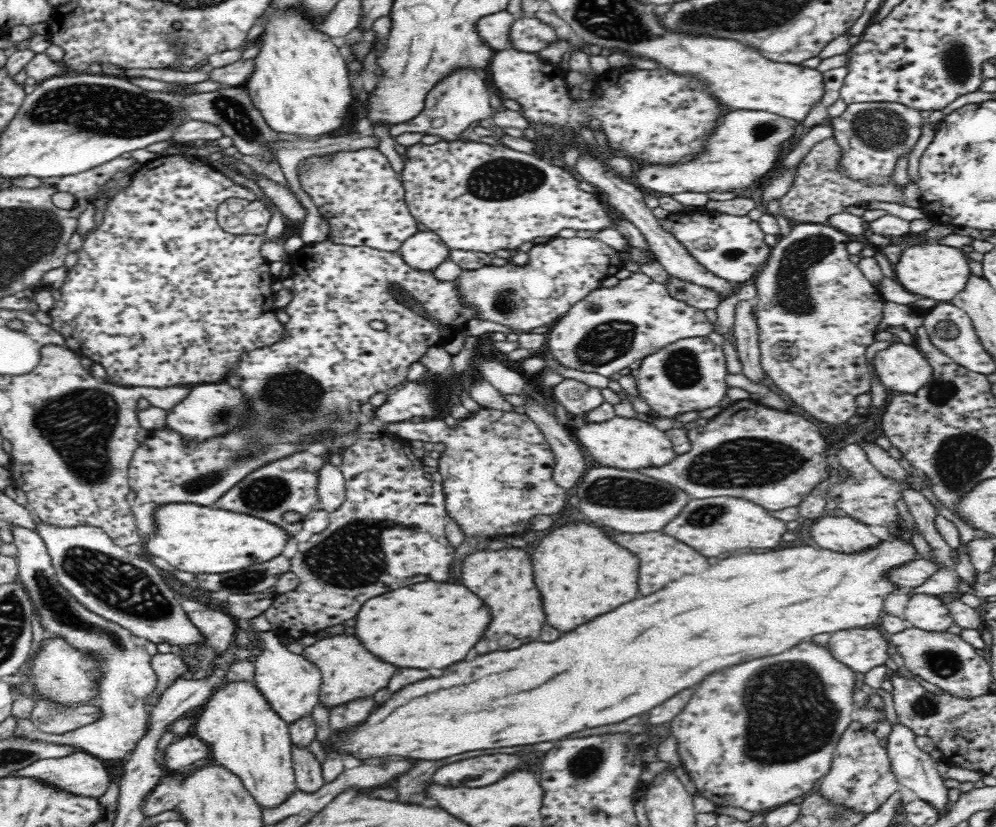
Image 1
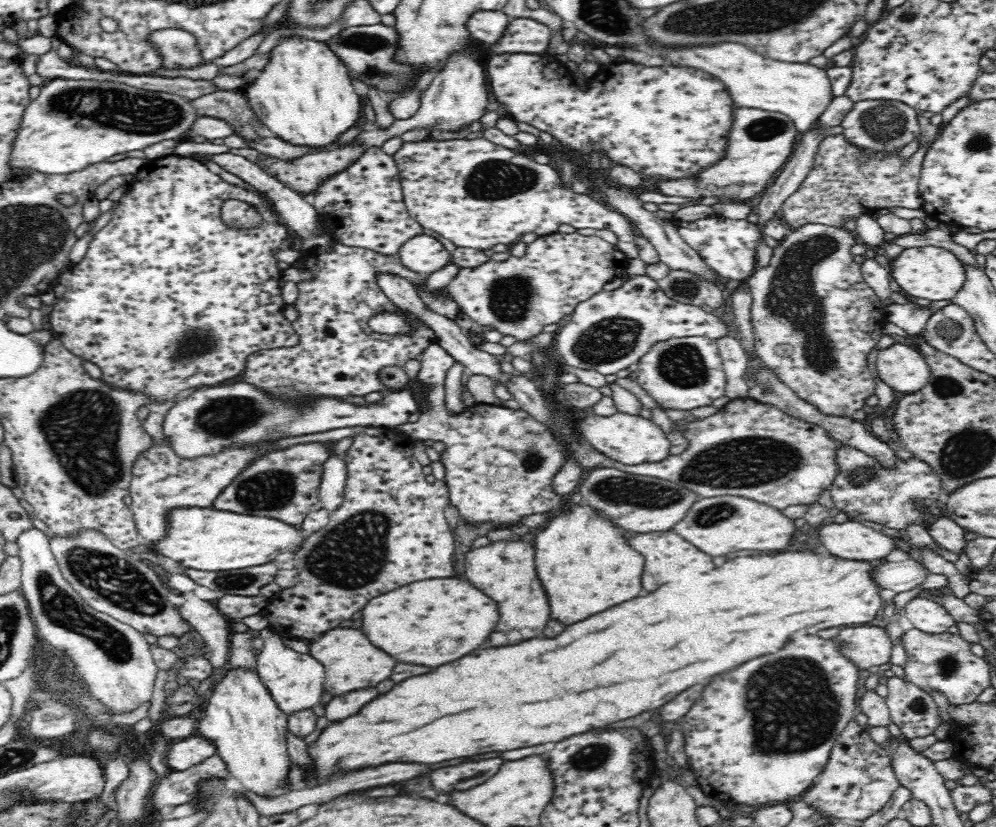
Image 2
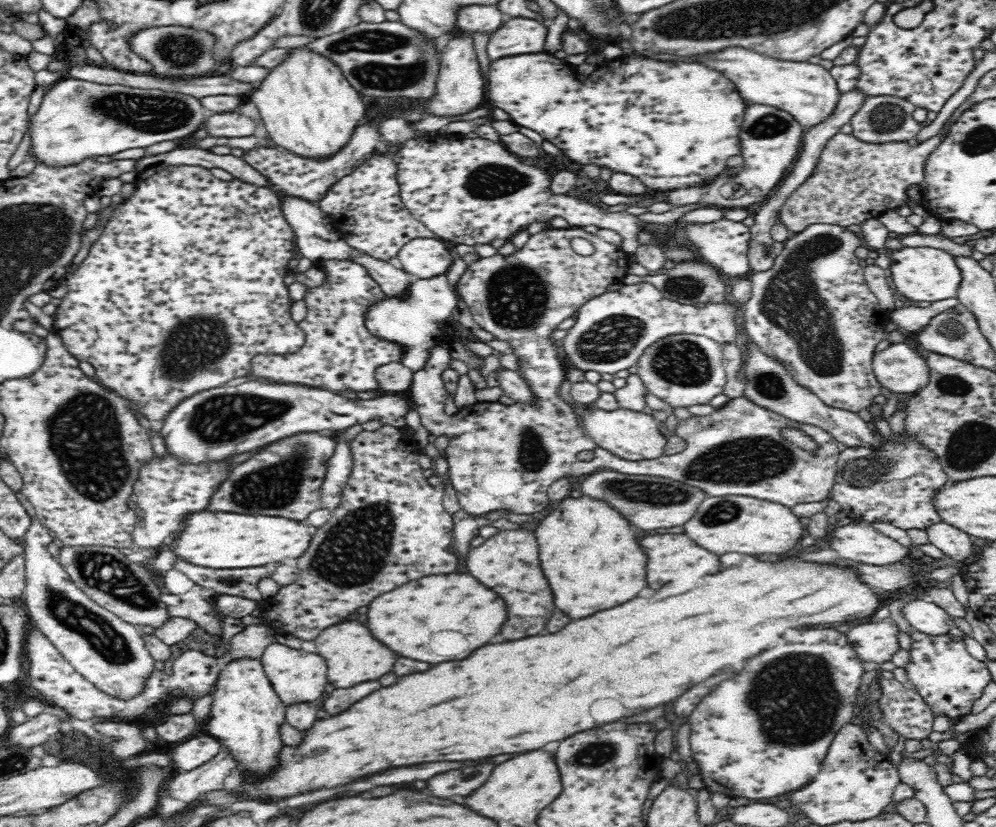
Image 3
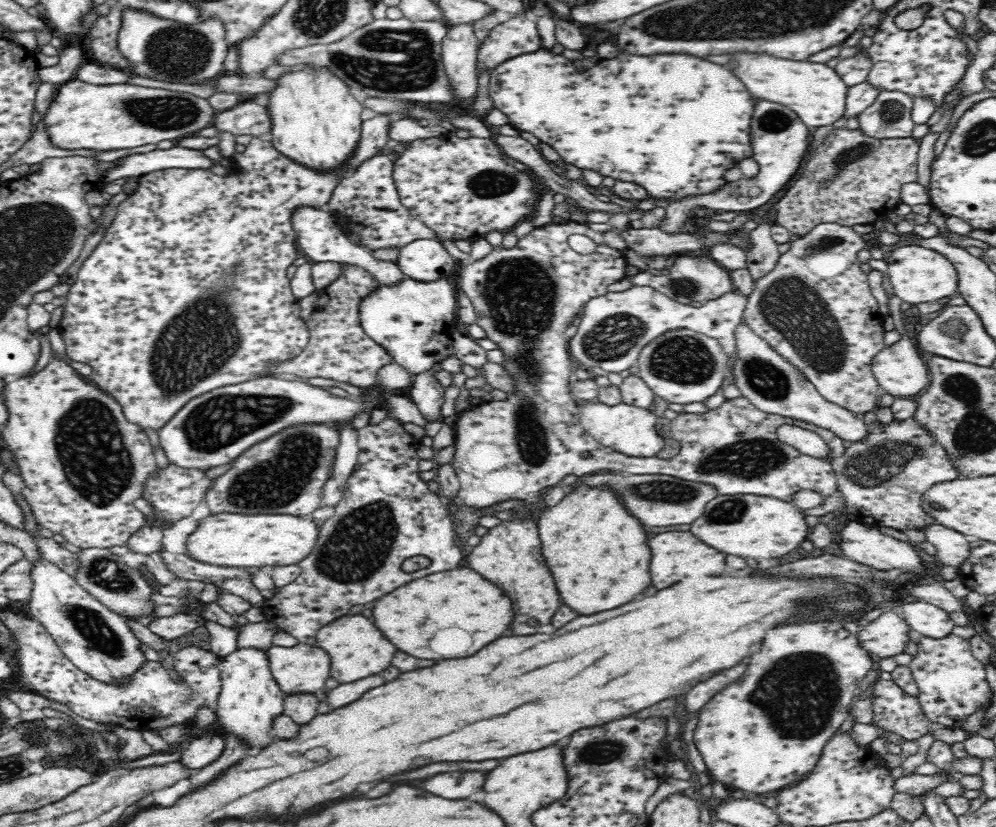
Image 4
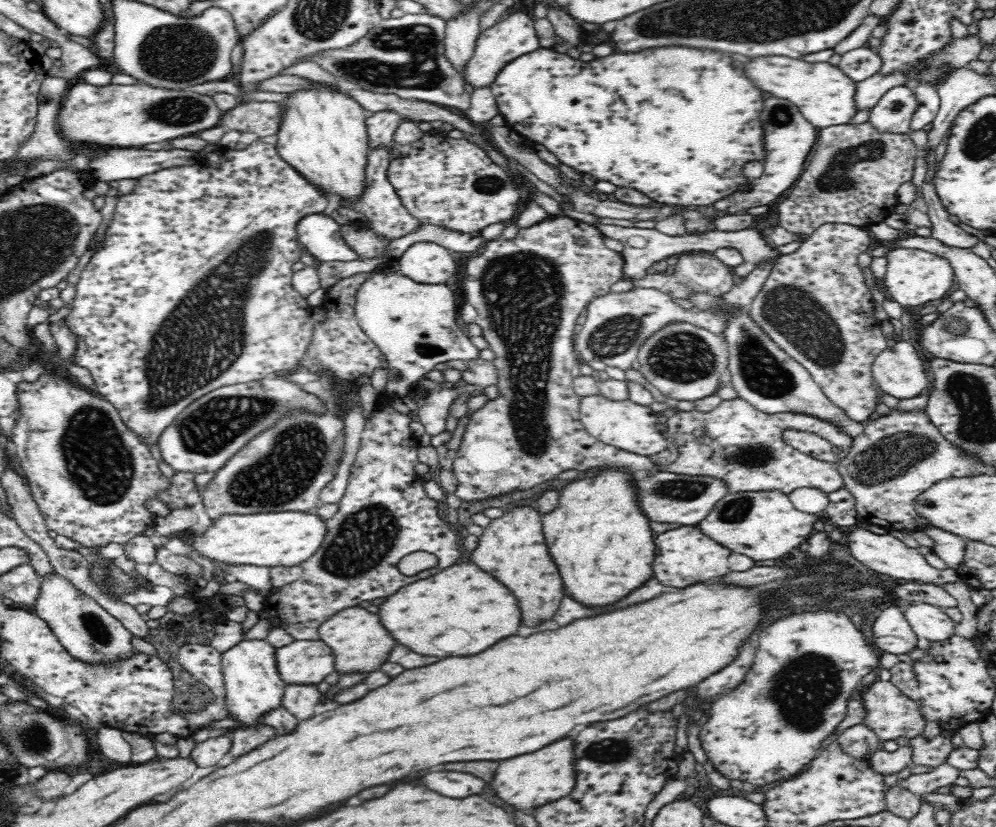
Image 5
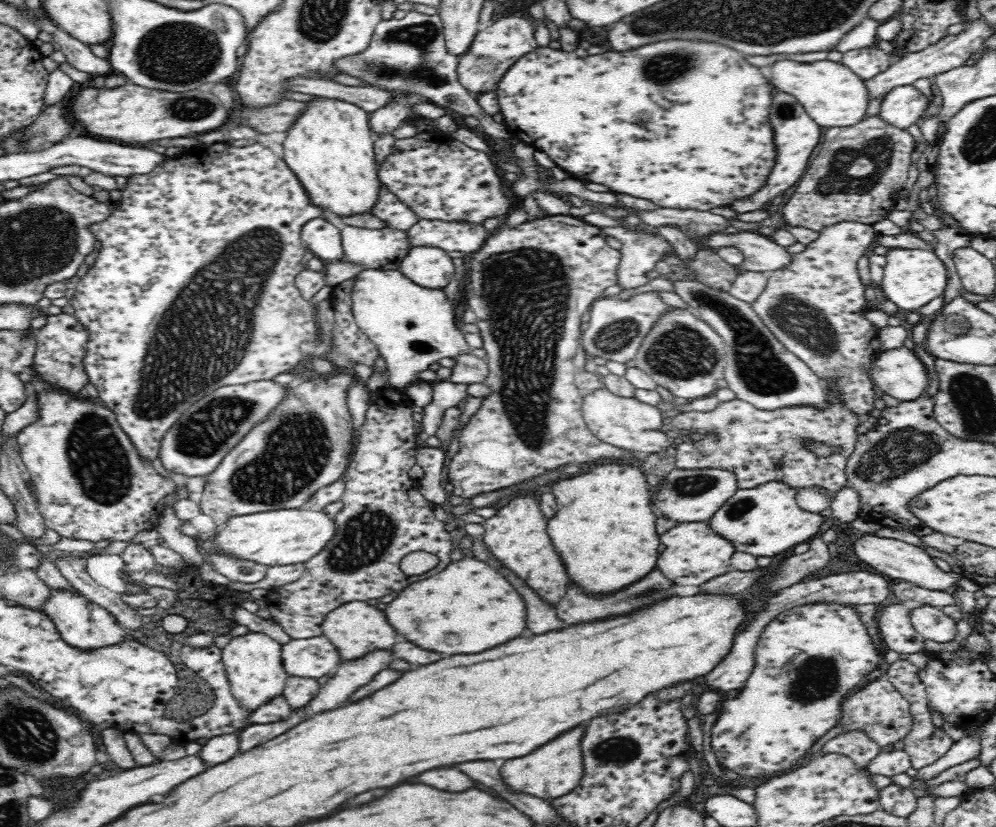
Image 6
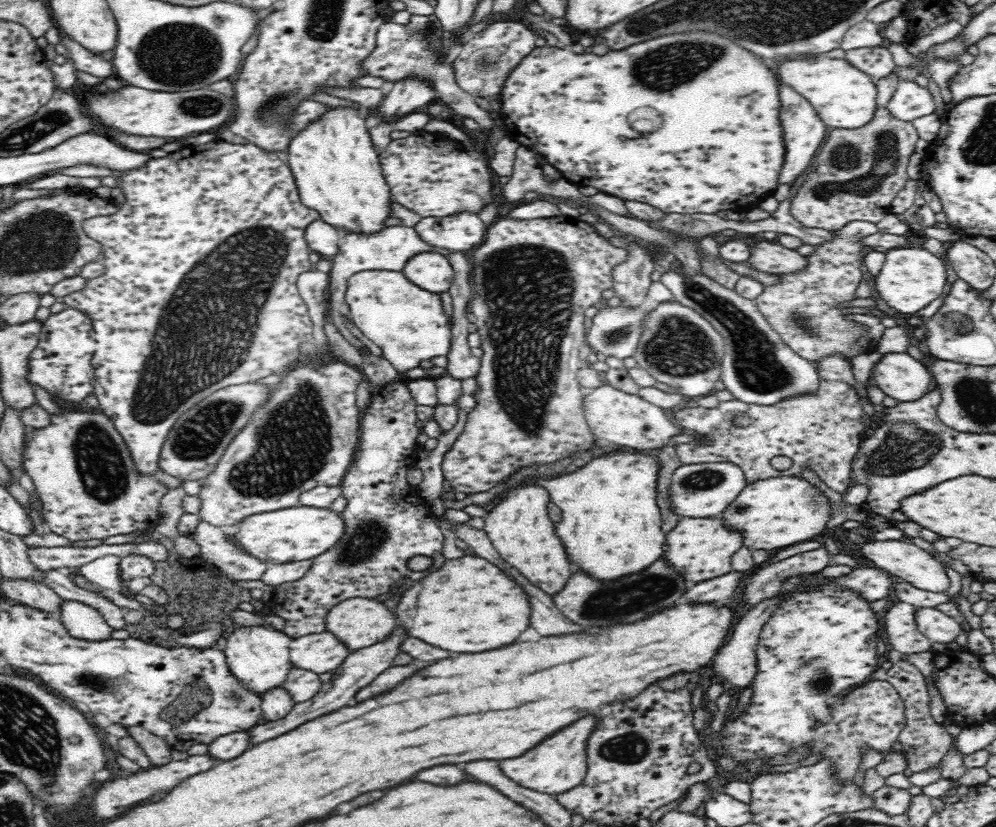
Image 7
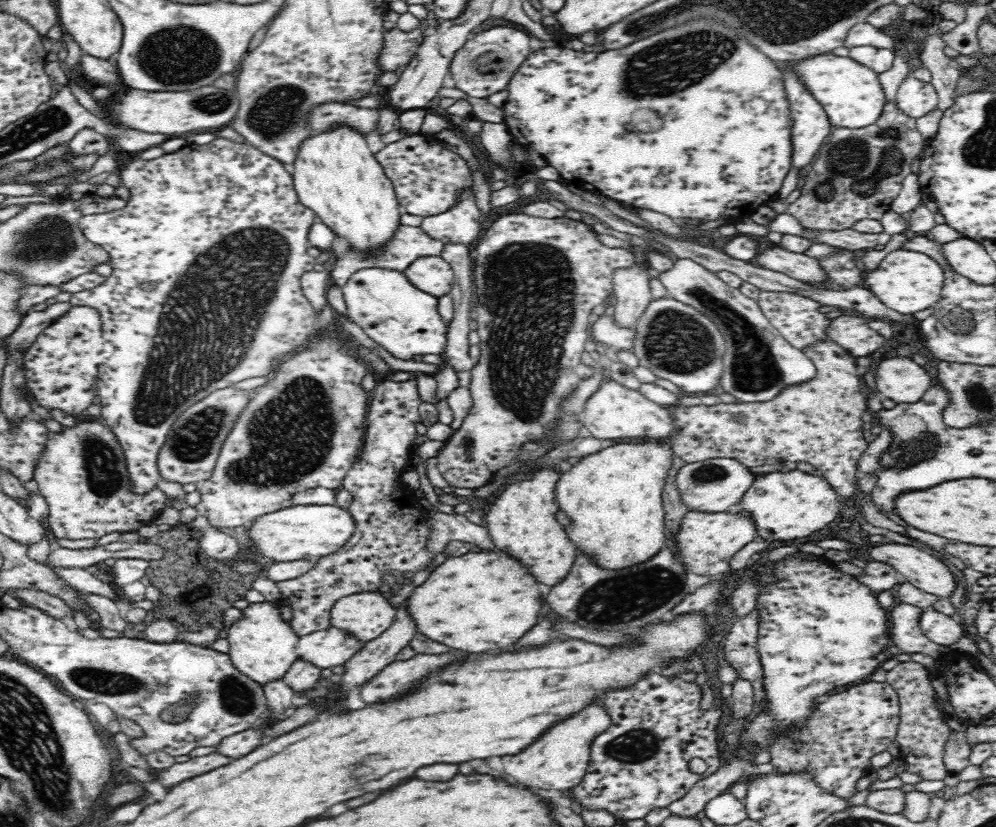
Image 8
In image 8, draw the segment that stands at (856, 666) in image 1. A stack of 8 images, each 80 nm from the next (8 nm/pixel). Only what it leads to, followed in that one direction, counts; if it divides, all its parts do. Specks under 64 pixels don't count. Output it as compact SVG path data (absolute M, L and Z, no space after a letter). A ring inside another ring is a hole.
M901 603L888 613L891 640L902 652L921 652L934 659L950 654L949 647L931 642L920 629L920 618L924 610L912 604Z

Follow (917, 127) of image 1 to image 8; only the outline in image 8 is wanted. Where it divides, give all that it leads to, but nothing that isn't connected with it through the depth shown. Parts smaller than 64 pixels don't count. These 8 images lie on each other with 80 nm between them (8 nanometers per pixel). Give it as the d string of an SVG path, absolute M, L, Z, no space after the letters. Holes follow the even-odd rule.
M906 77L895 96L902 113L914 119L926 116L937 108L938 92L932 82L922 82L915 77Z

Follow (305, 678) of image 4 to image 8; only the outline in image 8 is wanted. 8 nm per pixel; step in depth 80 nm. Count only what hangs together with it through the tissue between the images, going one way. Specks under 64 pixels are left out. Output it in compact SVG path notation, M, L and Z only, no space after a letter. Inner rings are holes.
M331 626L327 630L300 637L297 656L305 658L320 668L346 664L368 640Z

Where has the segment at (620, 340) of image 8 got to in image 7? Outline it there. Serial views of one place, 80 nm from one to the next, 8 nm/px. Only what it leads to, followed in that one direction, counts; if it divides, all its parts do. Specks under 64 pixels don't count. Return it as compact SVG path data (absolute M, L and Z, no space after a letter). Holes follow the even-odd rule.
M605 302L599 305L599 312L593 317L592 326L588 328L588 344L597 354L614 356L618 359L632 357L642 334L642 324L650 310L649 304L626 309L610 308Z

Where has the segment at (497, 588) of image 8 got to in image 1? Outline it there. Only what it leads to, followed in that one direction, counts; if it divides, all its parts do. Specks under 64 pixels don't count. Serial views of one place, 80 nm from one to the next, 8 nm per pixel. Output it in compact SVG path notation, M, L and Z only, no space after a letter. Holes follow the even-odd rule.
M420 582L400 590L392 590L392 594L382 594L380 598L368 600L360 614L356 616L356 636L364 646L382 658L400 668L446 668L450 662L458 662L466 658L466 652L480 642L486 628L492 622L490 608L480 602L476 594L472 594L464 584L452 582Z

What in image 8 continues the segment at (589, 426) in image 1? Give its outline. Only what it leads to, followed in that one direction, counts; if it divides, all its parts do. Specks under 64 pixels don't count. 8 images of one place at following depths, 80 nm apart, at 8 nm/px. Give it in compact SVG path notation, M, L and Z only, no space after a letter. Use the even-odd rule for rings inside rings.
M608 379L586 401L581 421L585 434L600 440L668 440L674 431L674 422L668 408L652 402L639 390L626 388Z

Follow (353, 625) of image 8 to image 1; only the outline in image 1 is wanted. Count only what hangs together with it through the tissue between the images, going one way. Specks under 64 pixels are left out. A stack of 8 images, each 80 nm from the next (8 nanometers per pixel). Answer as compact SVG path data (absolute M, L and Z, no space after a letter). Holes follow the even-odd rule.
M348 634L332 635L320 640L304 649L303 655L311 660L322 673L322 686L319 702L332 708L336 704L344 704L352 700L372 696L380 688L388 686L388 680L394 676L396 666L390 666L388 662L382 662L368 650L364 650L362 644L354 636Z

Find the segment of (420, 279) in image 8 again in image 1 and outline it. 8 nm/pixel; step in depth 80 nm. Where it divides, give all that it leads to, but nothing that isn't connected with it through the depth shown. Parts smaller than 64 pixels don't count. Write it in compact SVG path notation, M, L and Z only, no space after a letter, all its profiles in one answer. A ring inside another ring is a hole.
M418 231L399 248L404 263L417 271L433 271L450 258L450 249L432 231Z

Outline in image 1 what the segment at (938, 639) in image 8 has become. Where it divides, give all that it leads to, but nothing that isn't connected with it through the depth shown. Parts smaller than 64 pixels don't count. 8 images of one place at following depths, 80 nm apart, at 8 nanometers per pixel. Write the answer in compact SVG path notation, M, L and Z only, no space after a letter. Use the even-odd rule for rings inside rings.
M918 594L910 598L902 615L912 626L927 632L945 632L954 624L946 604L936 595Z

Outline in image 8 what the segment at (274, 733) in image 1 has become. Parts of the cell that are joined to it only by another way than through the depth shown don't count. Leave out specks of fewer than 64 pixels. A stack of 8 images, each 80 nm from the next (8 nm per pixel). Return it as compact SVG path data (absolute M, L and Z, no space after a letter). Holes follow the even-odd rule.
M268 601L250 603L240 612L242 613L240 620L225 625L230 643L228 654L233 665L262 685L268 680L283 678L297 658L297 646L302 636L294 633L291 621L282 618L280 607L276 603Z

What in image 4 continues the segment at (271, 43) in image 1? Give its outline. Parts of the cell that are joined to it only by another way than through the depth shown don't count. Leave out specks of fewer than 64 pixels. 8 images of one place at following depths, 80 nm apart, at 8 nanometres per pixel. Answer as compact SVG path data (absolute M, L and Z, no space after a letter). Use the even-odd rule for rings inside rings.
M308 65L296 67L292 74L286 74L278 79L278 86L274 92L264 94L263 104L268 104L270 111L270 119L272 119L271 144L275 150L282 155L292 159L308 169L314 171L335 171L353 157L360 142L362 120L362 110L364 107L354 96L350 94L349 87L337 78L330 69L316 65Z

